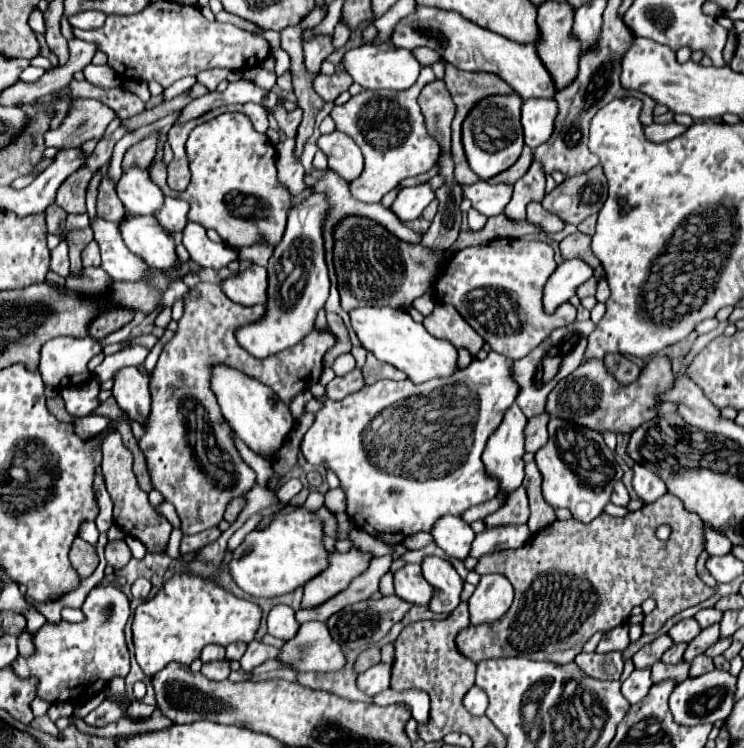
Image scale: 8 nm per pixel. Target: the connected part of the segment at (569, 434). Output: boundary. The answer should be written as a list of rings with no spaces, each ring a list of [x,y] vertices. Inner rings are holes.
[[[552,417],[548,423],[550,439],[536,451],[536,465],[542,473],[542,495],[544,501],[554,509],[568,509],[574,519],[590,523],[602,515],[604,507],[610,503],[610,493],[614,491],[614,481],[620,481],[624,471],[616,461],[616,455],[604,443],[602,433],[574,425],[560,417]]]

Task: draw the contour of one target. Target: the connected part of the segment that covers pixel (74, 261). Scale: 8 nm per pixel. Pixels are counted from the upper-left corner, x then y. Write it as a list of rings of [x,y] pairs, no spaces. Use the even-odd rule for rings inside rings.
[[[80,229],[80,231],[72,231],[68,235],[68,243],[70,243],[70,267],[72,273],[78,275],[82,271],[82,251],[86,249],[86,245],[92,241],[92,229]]]

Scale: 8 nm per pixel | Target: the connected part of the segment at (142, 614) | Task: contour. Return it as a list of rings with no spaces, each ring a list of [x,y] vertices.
[[[176,575],[152,599],[142,601],[134,611],[132,633],[136,661],[148,677],[154,677],[170,661],[190,665],[208,643],[230,645],[234,641],[250,643],[260,623],[260,607],[238,599],[214,583],[200,577]]]

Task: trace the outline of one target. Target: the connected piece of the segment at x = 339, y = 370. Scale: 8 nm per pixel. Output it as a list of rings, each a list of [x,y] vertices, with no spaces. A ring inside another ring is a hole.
[[[352,353],[340,355],[340,357],[334,361],[332,369],[334,369],[336,375],[346,375],[348,371],[352,371],[352,369],[354,369],[354,357],[352,357]]]

